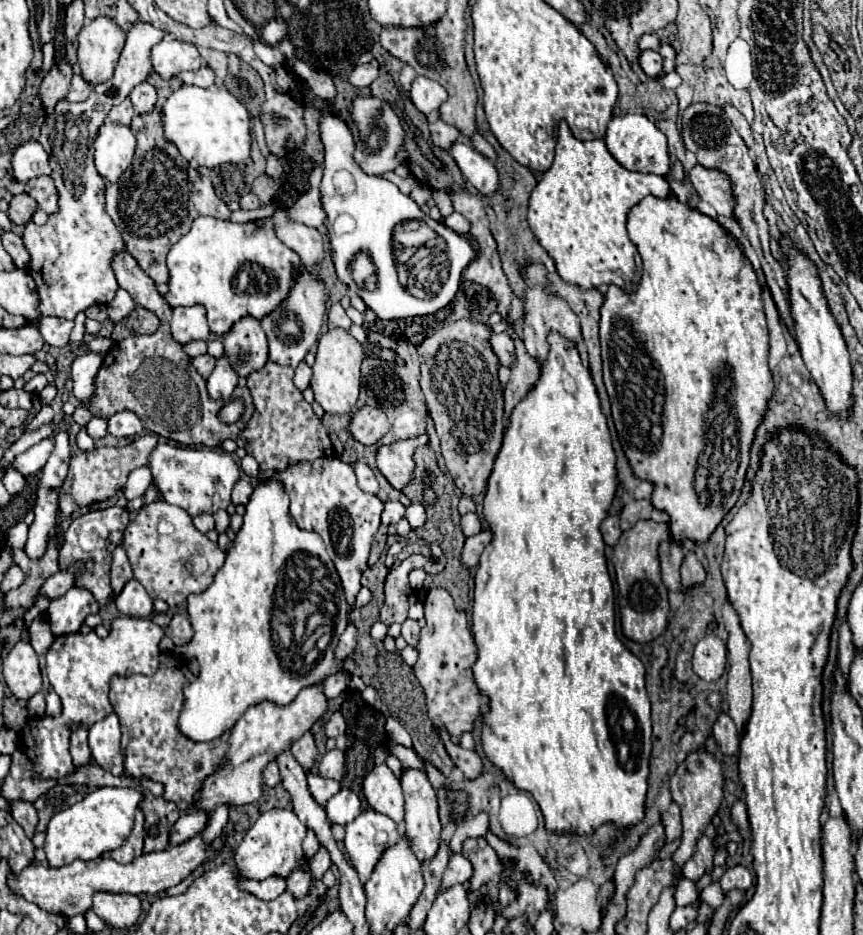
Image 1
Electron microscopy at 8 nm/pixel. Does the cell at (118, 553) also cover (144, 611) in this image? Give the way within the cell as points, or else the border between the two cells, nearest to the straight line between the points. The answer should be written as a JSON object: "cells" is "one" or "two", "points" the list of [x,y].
{"cells":"two","points":[[114,595],[120,594],[120,591],[122,591],[124,585],[126,585],[126,583],[128,583],[128,581],[131,581],[133,578]]}

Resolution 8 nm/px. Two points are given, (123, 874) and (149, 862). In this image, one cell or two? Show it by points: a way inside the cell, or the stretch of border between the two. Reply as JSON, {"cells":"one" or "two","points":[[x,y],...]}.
{"cells":"one","points":[[138,872]]}

